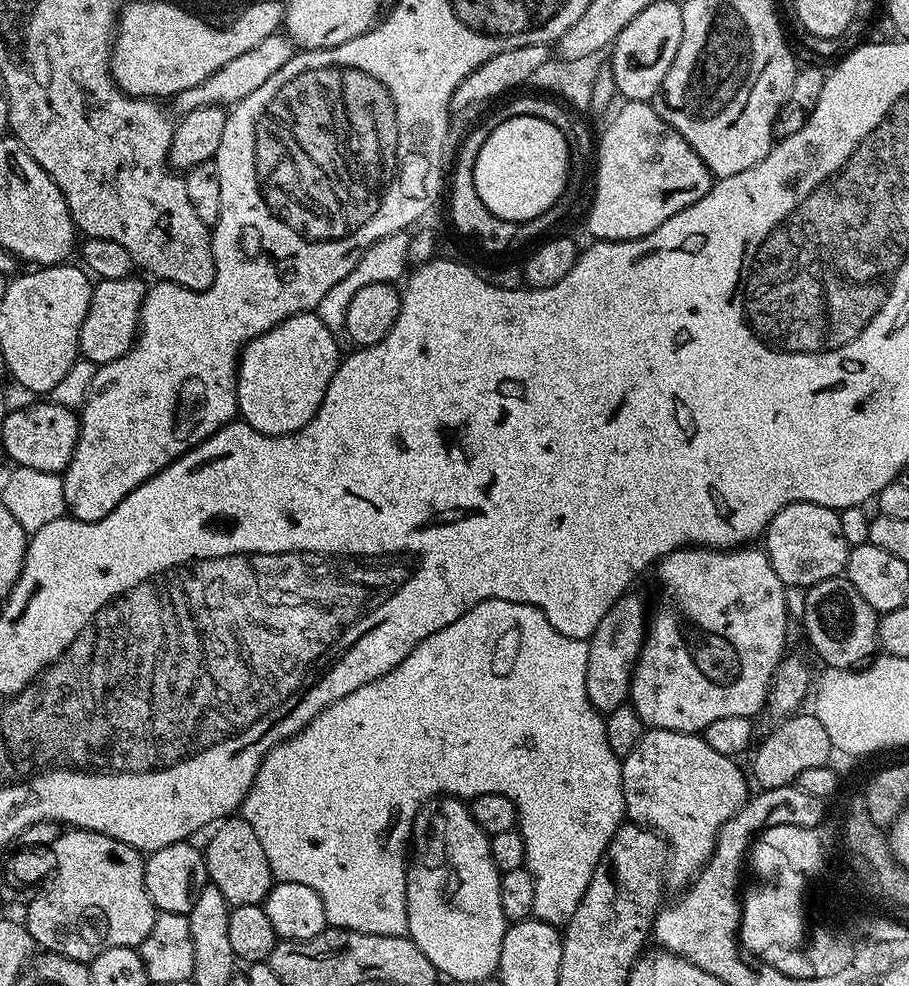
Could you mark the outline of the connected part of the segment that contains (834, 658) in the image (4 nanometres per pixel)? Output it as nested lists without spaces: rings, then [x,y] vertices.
[[[839,575],[813,584],[803,596],[804,632],[827,667],[855,669],[877,655],[878,613],[866,598],[862,598],[862,594],[858,594],[858,590],[854,590],[847,578]]]

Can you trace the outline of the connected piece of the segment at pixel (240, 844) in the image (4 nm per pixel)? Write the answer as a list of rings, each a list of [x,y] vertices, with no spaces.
[[[228,818],[216,830],[208,840],[208,848],[203,849],[210,883],[222,890],[222,898],[226,898],[229,905],[263,905],[274,881],[270,862],[266,862],[266,850],[262,850],[250,822],[242,818]]]

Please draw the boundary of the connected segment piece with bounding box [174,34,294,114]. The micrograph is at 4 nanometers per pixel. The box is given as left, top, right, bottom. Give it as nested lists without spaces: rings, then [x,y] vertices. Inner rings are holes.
[[[277,34],[265,38],[263,42],[258,42],[258,46],[254,46],[254,50],[246,50],[246,54],[241,54],[238,58],[226,62],[226,66],[222,66],[222,70],[210,74],[210,78],[206,78],[206,82],[202,82],[198,86],[190,86],[190,90],[179,92],[174,97],[177,113],[183,114],[195,108],[215,104],[221,106],[236,104],[242,98],[254,94],[254,90],[258,90],[258,86],[262,86],[262,82],[267,82],[273,74],[278,74],[278,70],[282,70],[282,66],[286,66],[286,62],[290,62],[293,54],[294,45],[287,35]]]

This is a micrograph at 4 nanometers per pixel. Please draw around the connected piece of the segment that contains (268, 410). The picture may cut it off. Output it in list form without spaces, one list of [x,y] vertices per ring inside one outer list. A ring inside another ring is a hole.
[[[311,311],[286,318],[266,334],[249,340],[236,370],[236,407],[243,423],[267,436],[288,436],[306,427],[322,406],[326,390],[340,365],[342,351],[336,339],[337,333],[331,332],[319,315]]]

